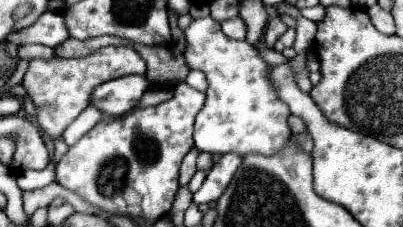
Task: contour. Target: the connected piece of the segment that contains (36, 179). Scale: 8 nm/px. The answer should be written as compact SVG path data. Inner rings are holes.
M53 162L42 171L26 170L17 175L16 181L20 189L25 191L32 191L40 189L55 181L55 164Z

